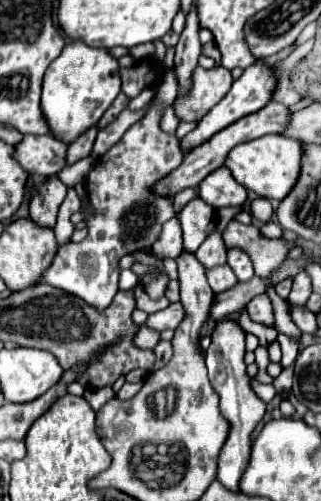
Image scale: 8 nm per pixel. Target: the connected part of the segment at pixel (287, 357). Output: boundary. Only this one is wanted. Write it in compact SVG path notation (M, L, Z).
M278 335L278 341L280 341L280 347L282 347L282 361L280 361L280 365L282 365L282 369L288 369L294 363L296 353L298 353L296 343L292 339L284 337L284 335Z

